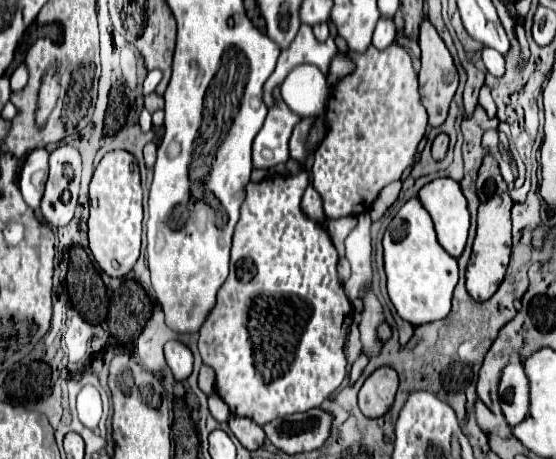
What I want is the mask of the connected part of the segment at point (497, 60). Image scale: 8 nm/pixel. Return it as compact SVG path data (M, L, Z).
M484 48L482 50L482 60L484 60L484 64L486 64L486 68L488 68L488 72L492 74L492 76L496 76L496 78L500 78L502 74L504 74L504 58L496 52L496 50L490 50L490 48Z

